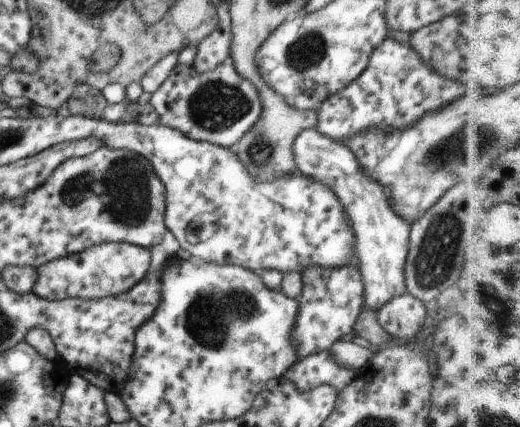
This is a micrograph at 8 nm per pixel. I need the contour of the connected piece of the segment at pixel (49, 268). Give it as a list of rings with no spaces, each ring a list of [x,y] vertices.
[[[104,242],[77,254],[53,259],[37,268],[31,291],[47,300],[99,300],[118,296],[140,283],[150,269],[150,250],[128,242]]]

